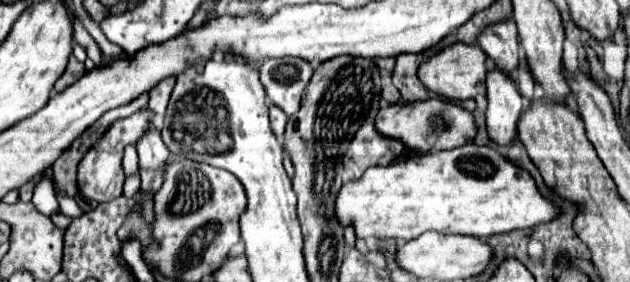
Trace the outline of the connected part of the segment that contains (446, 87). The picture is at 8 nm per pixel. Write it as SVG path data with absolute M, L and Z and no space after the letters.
M454 43L446 47L444 51L436 53L434 57L430 57L426 63L422 63L418 69L418 77L436 95L448 101L464 101L464 99L476 99L478 95L486 95L488 71L490 67L488 67L486 53L480 47L466 45L466 43Z

